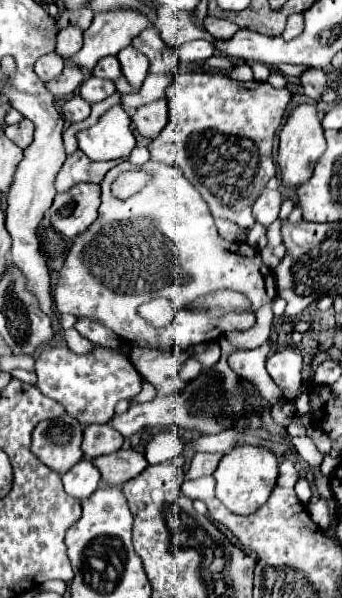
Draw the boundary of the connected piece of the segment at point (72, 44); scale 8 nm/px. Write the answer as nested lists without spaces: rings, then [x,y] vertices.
[[[66,27],[58,33],[58,45],[56,45],[56,53],[62,55],[64,61],[68,61],[74,53],[78,53],[82,49],[82,29],[78,27]]]

